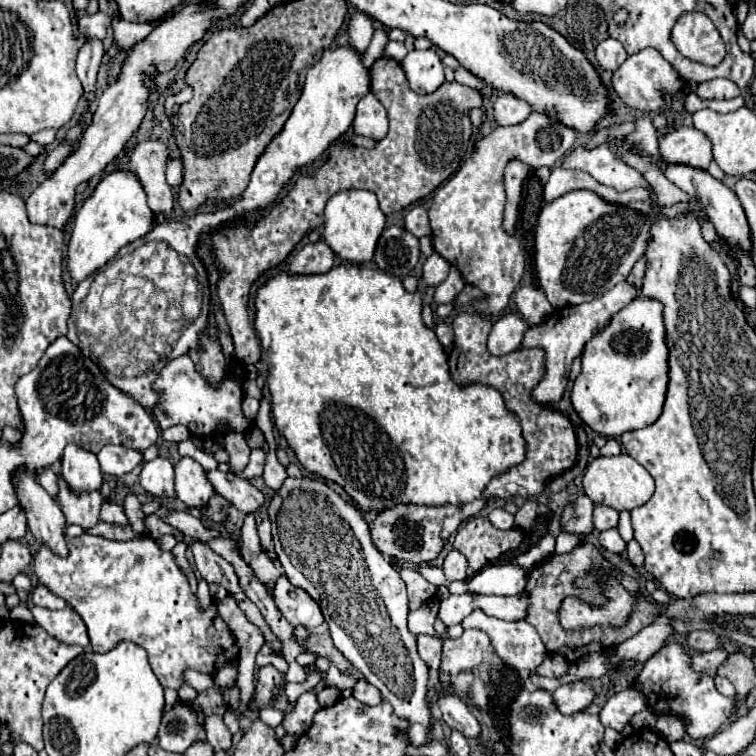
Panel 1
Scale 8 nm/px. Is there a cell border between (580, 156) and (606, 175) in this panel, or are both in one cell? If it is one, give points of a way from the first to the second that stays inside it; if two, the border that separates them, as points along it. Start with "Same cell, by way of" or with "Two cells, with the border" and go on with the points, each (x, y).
Same cell, by way of (592, 165)

